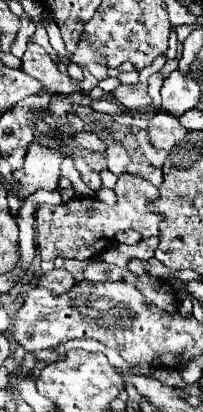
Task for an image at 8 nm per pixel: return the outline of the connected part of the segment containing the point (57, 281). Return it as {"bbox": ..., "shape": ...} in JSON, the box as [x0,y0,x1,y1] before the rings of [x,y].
{"bbox":[37,267,75,293],"shape":[[[61,267],[61,269],[53,269],[53,271],[45,273],[37,281],[37,285],[47,287],[47,289],[51,289],[55,293],[65,293],[65,291],[69,291],[75,285],[75,277],[65,267]]]}

